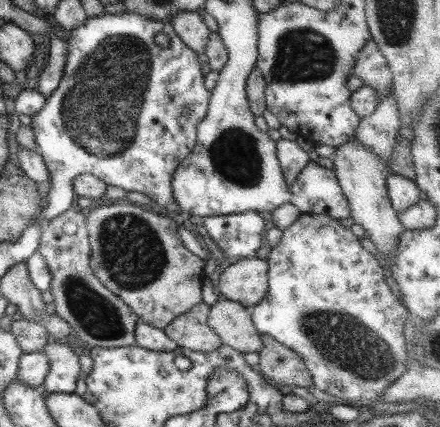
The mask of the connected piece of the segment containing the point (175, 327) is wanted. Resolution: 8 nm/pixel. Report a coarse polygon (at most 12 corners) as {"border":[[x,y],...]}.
{"border":[[199,304],[167,325],[165,334],[204,353],[223,344]]}

